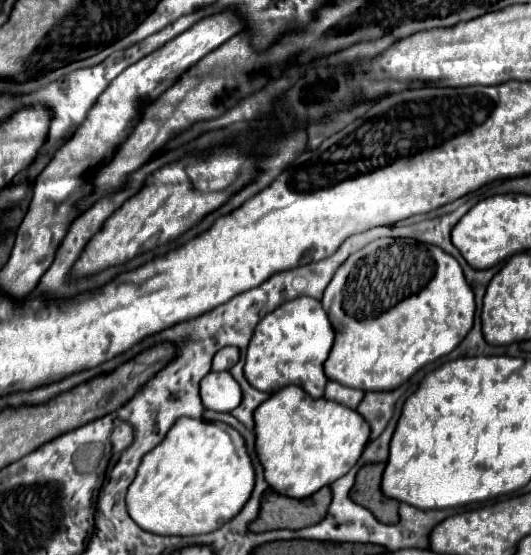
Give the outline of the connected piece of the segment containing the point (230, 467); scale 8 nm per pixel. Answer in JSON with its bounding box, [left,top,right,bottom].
[125,418,255,536]

